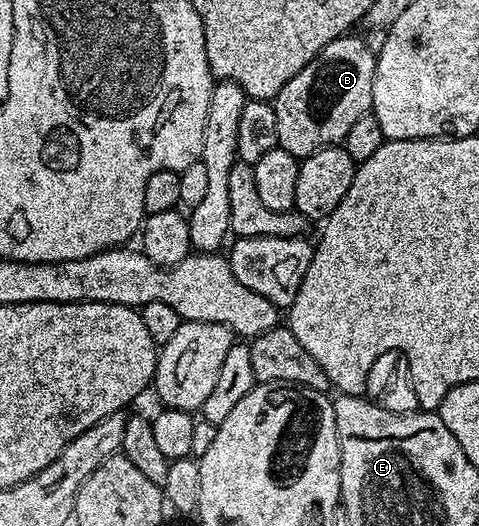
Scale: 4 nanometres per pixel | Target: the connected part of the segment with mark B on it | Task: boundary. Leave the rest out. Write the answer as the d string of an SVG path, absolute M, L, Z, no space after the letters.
M345 34L334 38L271 101L278 114L278 145L297 158L320 148L339 145L350 126L372 110L372 91L377 53L366 46L363 35Z

